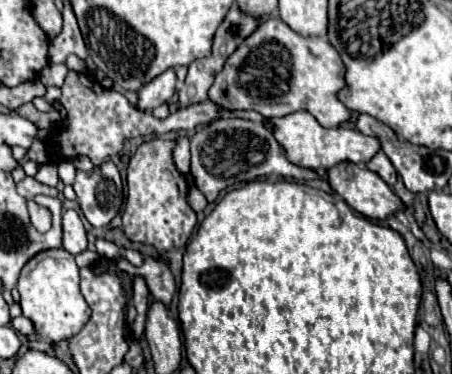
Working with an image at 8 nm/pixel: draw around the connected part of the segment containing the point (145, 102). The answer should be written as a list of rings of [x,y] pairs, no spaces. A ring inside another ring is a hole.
[[[167,70],[163,74],[159,74],[157,78],[153,78],[153,82],[145,84],[139,92],[137,92],[137,108],[139,110],[153,110],[157,106],[161,106],[163,102],[167,102],[173,94],[175,94],[175,70]]]

